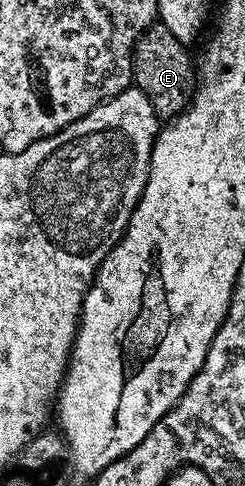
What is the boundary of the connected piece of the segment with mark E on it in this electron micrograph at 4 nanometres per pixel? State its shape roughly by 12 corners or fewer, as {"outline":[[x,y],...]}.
{"outline":[[169,28],[136,40],[131,76],[160,119],[188,105],[197,66]]}

